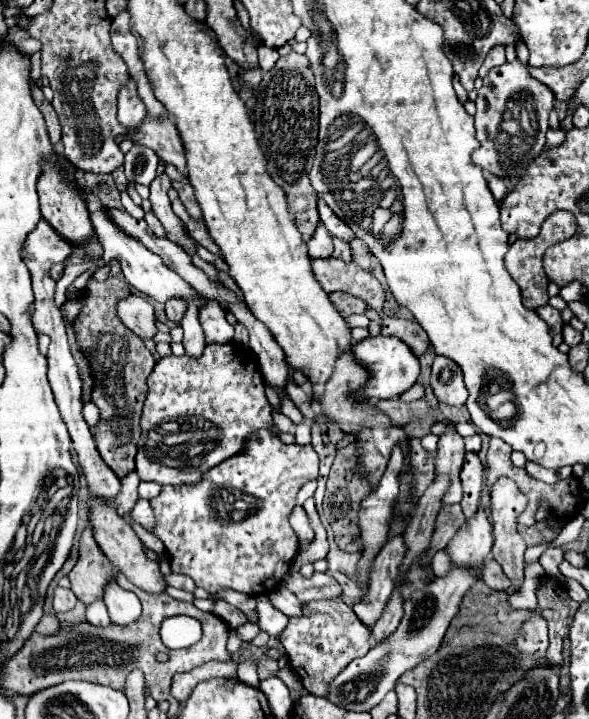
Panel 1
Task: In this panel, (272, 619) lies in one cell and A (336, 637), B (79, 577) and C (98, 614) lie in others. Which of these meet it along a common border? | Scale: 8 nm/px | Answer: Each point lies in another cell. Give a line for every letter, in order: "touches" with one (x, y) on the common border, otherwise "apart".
A: touches (285, 626)
B: apart
C: apart

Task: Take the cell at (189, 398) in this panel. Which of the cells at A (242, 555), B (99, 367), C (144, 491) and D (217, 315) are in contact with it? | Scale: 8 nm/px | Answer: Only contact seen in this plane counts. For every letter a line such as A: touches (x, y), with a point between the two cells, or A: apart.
A: touches (219, 463)
B: touches (141, 416)
C: touches (152, 481)
D: touches (220, 343)

